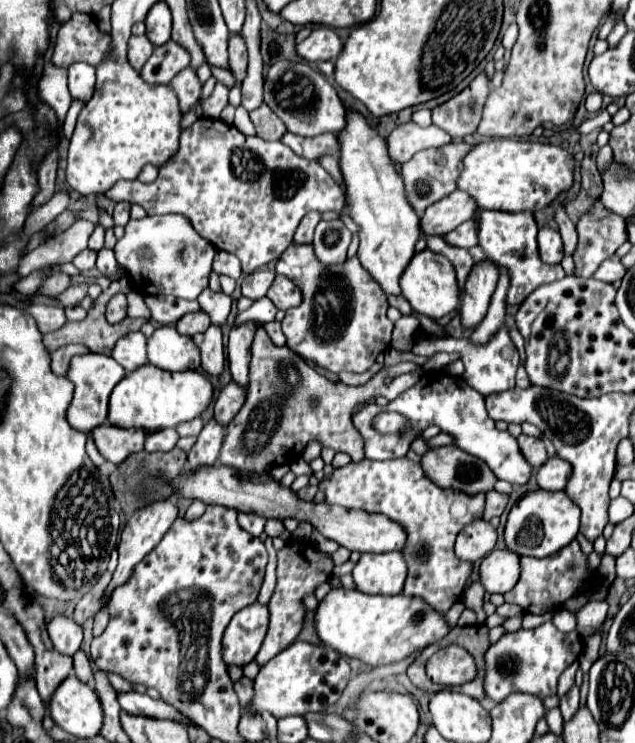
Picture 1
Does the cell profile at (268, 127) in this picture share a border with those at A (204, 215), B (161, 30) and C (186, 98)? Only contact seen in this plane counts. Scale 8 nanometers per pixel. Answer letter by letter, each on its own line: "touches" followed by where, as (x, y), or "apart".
A: touches (268, 139)
B: apart
C: apart

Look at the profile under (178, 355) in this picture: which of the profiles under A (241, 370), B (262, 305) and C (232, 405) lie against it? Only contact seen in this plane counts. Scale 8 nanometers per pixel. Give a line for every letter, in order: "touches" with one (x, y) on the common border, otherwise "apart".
A: apart
B: apart
C: apart

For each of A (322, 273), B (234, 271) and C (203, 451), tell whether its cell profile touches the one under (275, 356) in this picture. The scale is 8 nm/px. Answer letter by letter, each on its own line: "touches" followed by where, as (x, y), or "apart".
A: touches (295, 352)
B: apart
C: touches (222, 443)

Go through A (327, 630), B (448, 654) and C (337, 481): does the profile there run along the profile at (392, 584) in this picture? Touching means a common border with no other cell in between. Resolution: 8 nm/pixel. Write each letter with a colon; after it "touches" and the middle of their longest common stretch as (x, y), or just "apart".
A: touches (376, 594)
B: apart
C: touches (406, 571)

